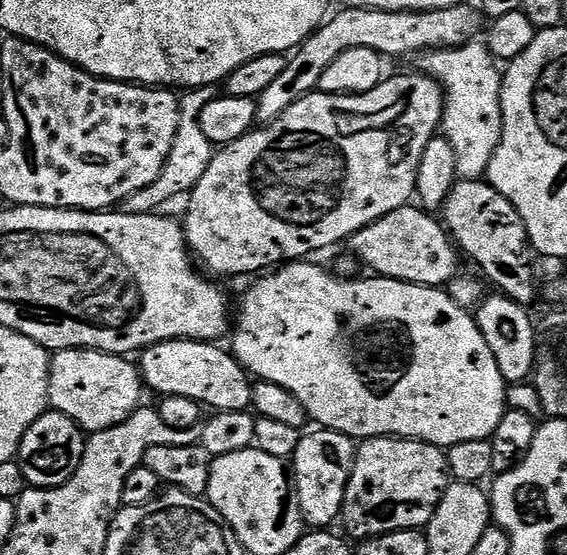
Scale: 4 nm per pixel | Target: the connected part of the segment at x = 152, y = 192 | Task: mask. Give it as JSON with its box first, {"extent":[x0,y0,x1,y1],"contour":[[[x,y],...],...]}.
{"extent":[117,84,222,215],"contour":[[[219,84],[196,86],[184,91],[180,96],[179,108],[179,129],[175,134],[175,141],[171,146],[171,153],[164,165],[163,172],[159,174],[159,179],[155,184],[148,185],[147,188],[140,189],[139,192],[132,193],[120,202],[117,207],[118,213],[123,215],[139,215],[156,213],[162,209],[163,205],[173,198],[181,195],[188,195],[193,190],[195,184],[203,178],[203,174],[210,167],[210,162],[215,153],[213,143],[203,133],[203,128],[199,124],[199,116],[202,115],[203,108],[211,100],[215,100],[222,95],[222,87]]]}

